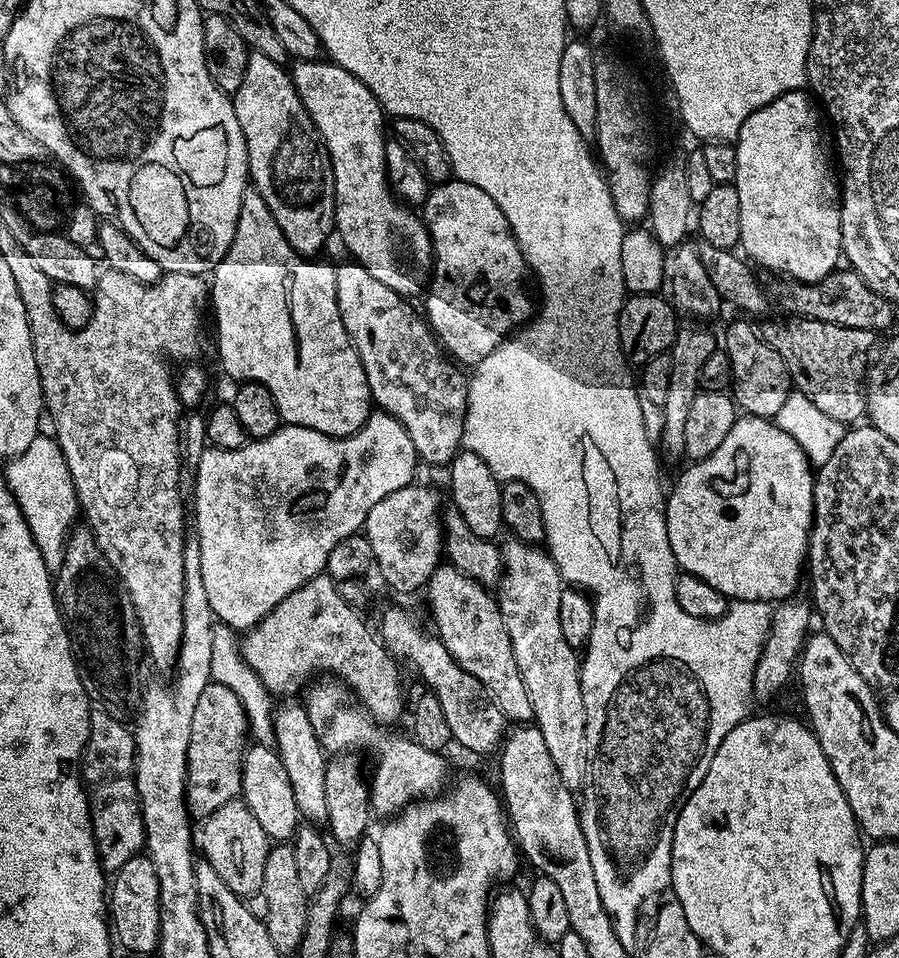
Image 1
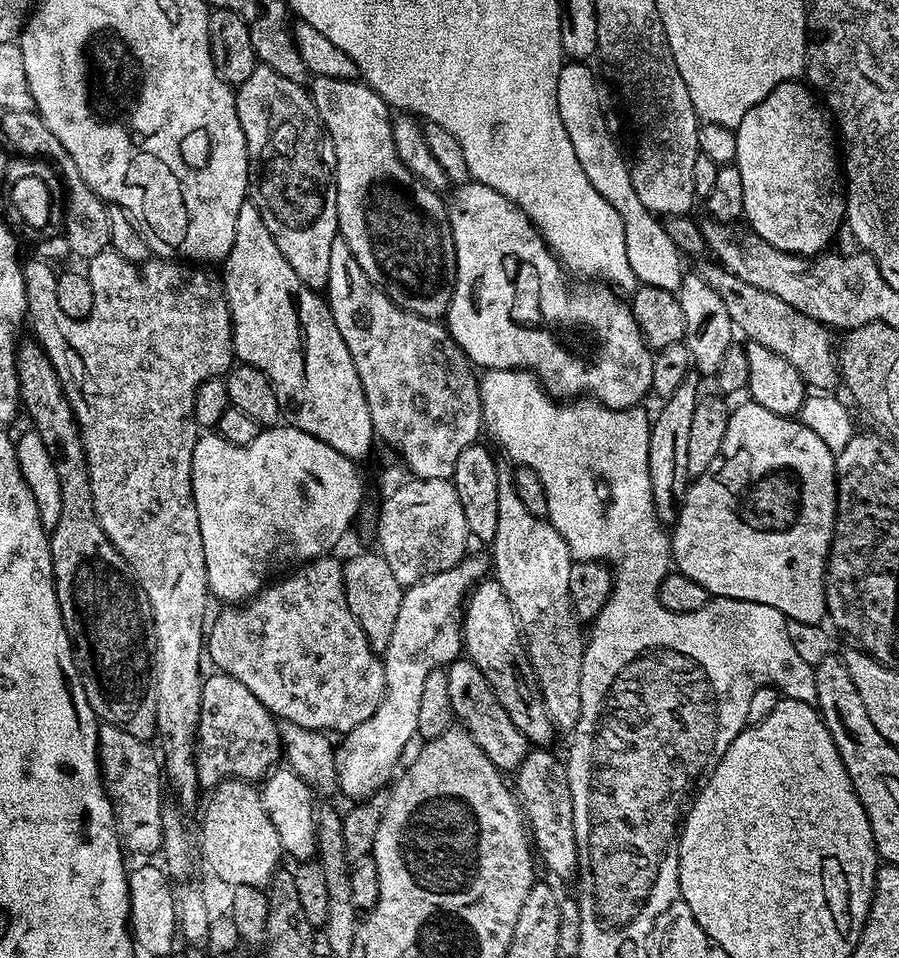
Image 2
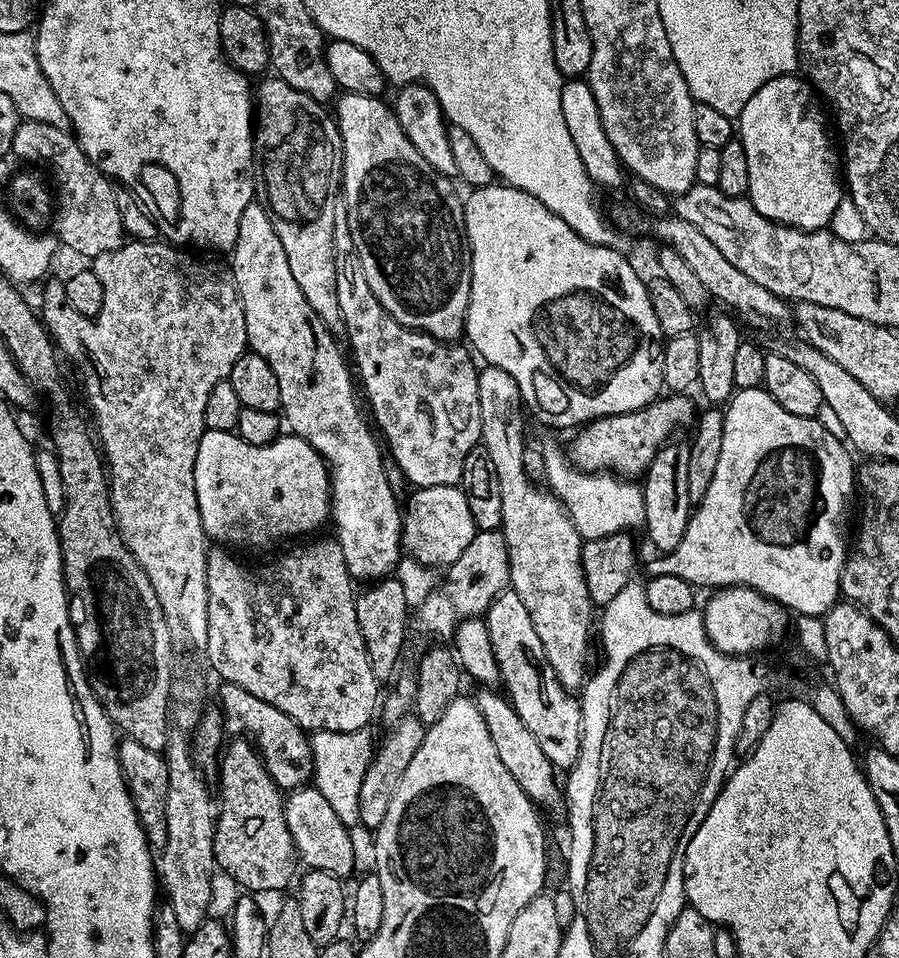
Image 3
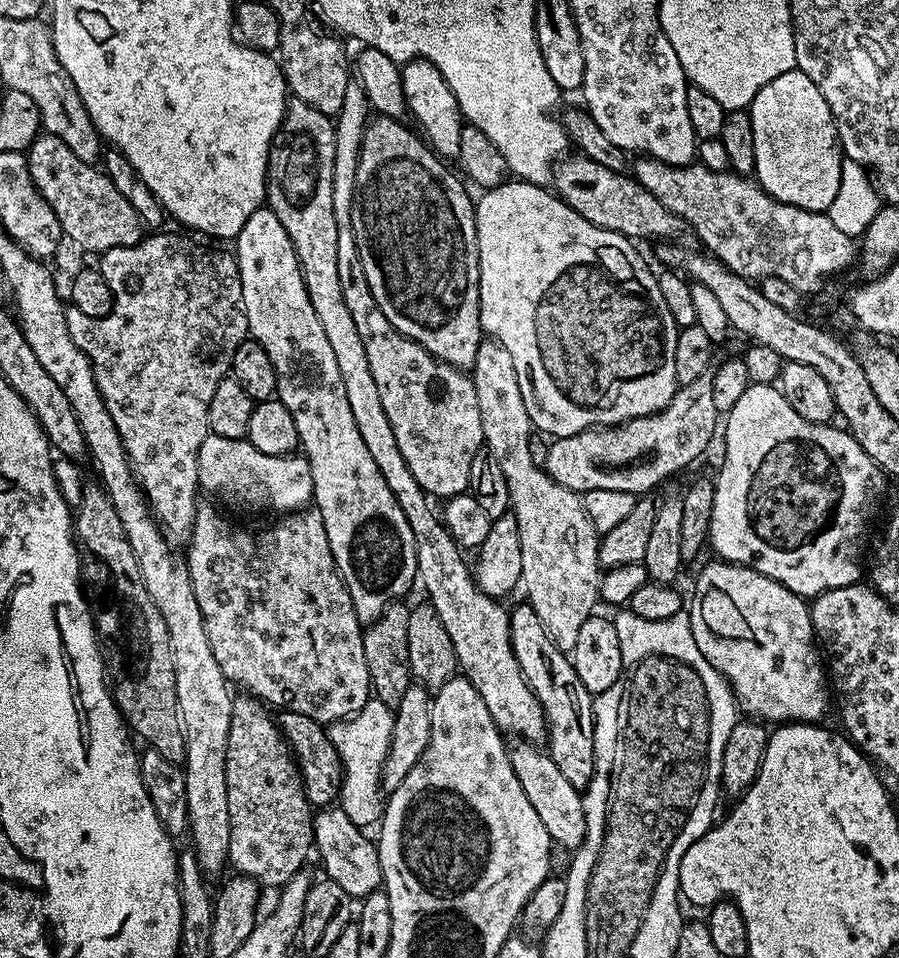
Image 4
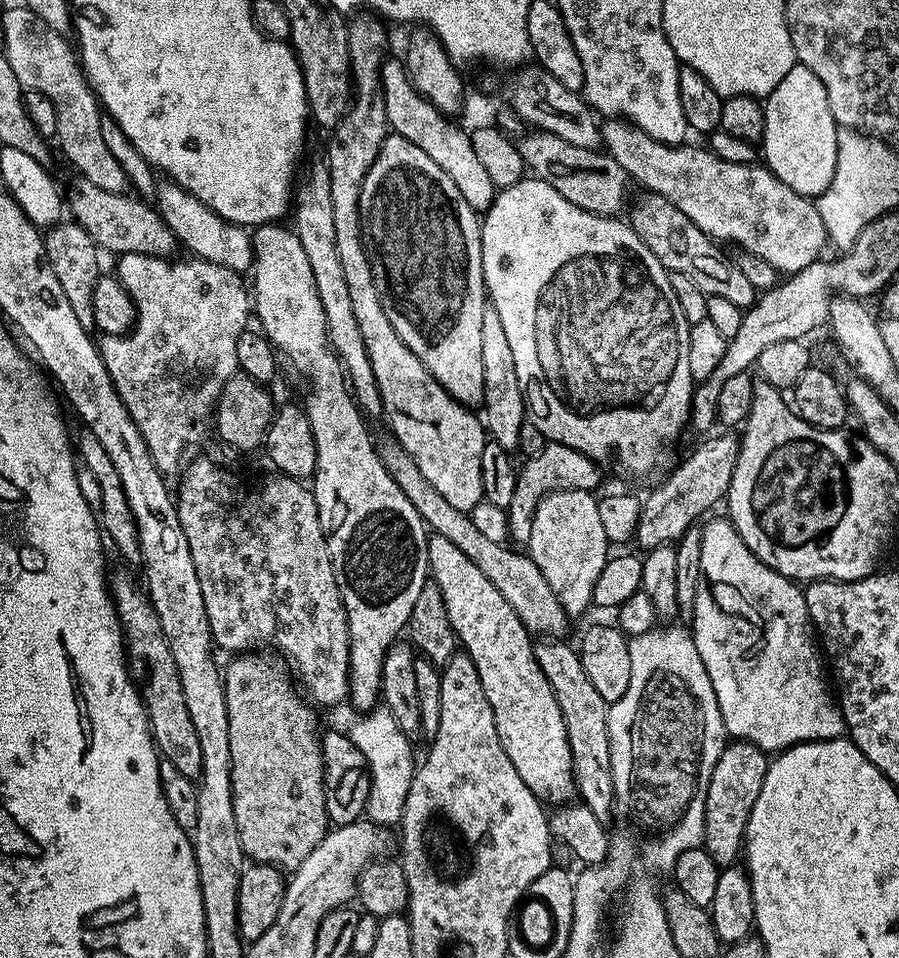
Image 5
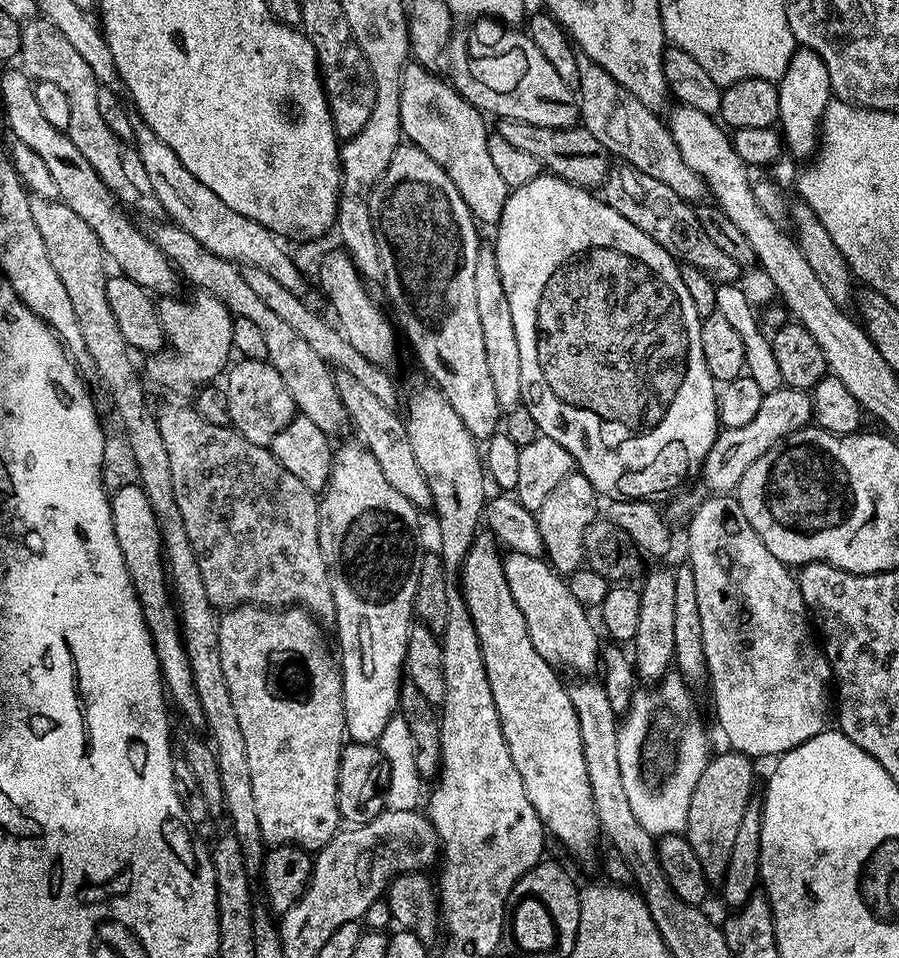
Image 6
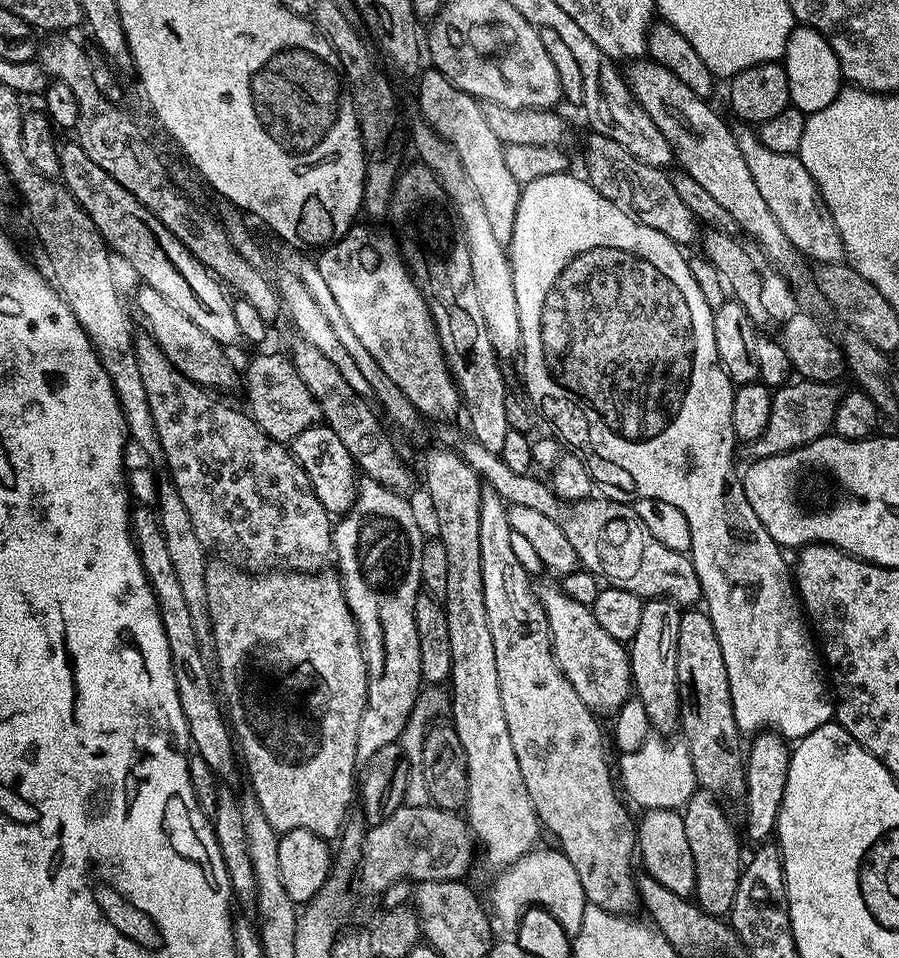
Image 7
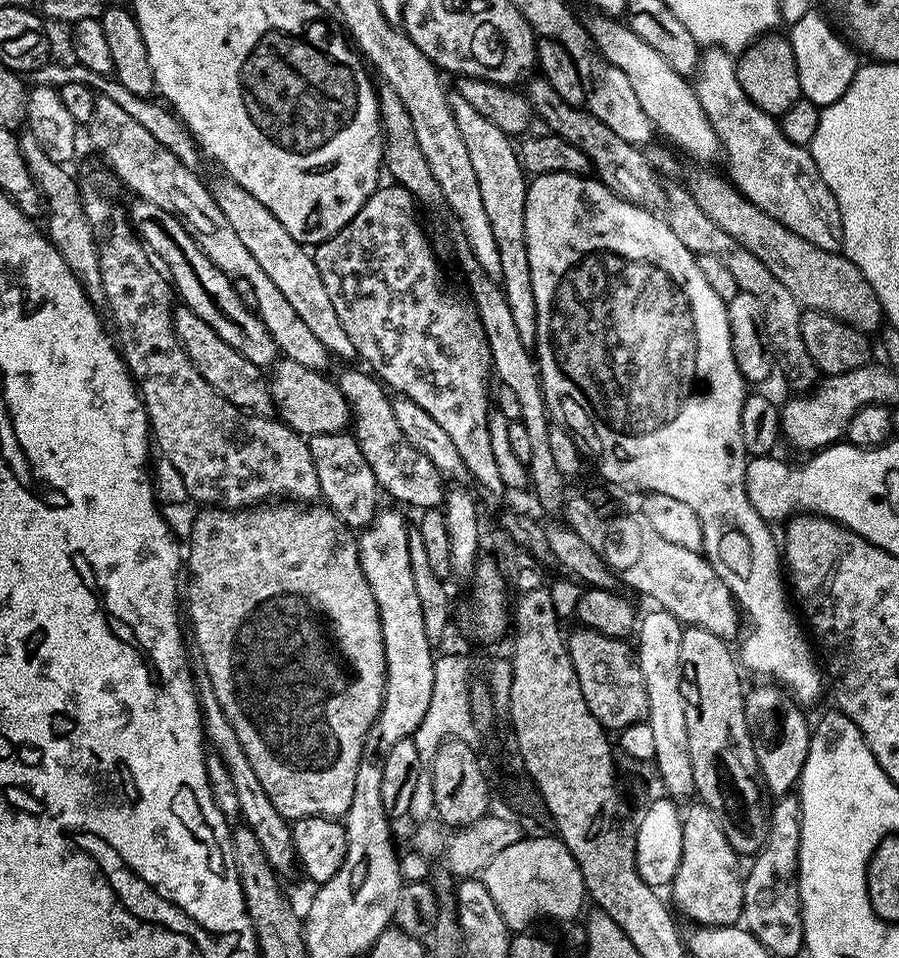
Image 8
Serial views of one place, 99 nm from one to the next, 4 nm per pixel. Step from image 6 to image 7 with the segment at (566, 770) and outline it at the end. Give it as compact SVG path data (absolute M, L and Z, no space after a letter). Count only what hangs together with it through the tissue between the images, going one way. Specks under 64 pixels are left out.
M485 487L480 494L478 530L478 546L482 546L482 598L486 602L490 638L494 638L498 690L502 690L502 711L506 714L506 727L510 729L510 742L514 742L514 755L518 758L536 816L547 831L549 828L556 835L555 843L574 866L587 903L602 910L632 914L640 904L636 876L632 872L632 855L634 858L638 852L637 827L620 802L614 768L608 765L608 756L604 753L597 713L591 712L582 698L578 698L574 686L570 686L552 656L544 607L540 605L537 589L532 589L532 580L512 540L514 533L508 518L508 504L499 496L498 490Z

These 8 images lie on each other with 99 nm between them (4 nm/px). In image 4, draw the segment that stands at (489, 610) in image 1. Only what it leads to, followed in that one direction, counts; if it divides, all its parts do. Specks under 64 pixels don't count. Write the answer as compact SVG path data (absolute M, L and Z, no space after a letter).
M521 602L516 609L513 607L508 621L514 658L518 658L518 666L538 698L548 723L546 751L554 766L562 770L563 777L583 790L594 774L594 695L586 690L582 678L578 678L571 659L550 639L542 626L542 618L538 618L531 604Z

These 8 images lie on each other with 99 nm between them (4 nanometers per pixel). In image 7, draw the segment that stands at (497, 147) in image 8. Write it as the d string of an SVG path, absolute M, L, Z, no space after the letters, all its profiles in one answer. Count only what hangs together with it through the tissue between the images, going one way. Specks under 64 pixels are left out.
M433 66L425 67L419 76L420 89L416 92L416 100L420 103L421 114L425 116L423 119L457 152L467 177L479 191L479 199L483 201L495 237L500 243L508 245L514 234L514 218L518 214L522 185L514 179L506 166L504 143L494 135L491 126L486 123L483 103L454 86L449 78Z

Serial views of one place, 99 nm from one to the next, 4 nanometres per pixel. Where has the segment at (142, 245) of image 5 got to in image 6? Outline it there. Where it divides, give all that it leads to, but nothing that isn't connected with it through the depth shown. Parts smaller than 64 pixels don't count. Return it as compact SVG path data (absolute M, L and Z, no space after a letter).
M163 223L156 229L151 229L150 235L162 250L162 254L166 254L166 258L177 273L183 279L185 276L194 287L200 288L196 290L221 300L233 317L250 318L250 322L254 322L254 326L262 330L262 338L266 341L268 351L267 361L274 366L274 370L278 370L278 374L282 374L282 382L286 382L286 390L290 390L290 396L294 398L297 413L310 418L310 422L314 422L318 430L329 434L342 431L344 424L346 428L342 398L338 398L336 378L328 361L319 357L298 331L282 318L278 318L278 315L254 294L252 287L249 287L243 278L241 265L210 254L210 250L203 248L193 236L186 234L186 230L182 230L177 224Z

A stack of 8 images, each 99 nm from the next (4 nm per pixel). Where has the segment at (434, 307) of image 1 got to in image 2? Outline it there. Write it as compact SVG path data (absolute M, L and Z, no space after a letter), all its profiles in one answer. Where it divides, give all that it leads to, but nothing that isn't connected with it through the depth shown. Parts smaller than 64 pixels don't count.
M469 182L457 184L451 189L452 197L447 197L448 221L454 234L454 250L456 251L456 285L452 291L452 301L446 313L446 327L454 342L468 355L468 359L480 370L493 368L519 368L533 373L544 386L544 391L553 398L588 398L600 401L607 408L634 408L641 403L644 395L652 392L652 357L653 349L649 348L642 330L638 326L632 305L623 295L617 294L603 282L585 283L585 288L572 288L568 285L569 277L556 255L540 236L540 231L532 225L532 219L520 209L510 198L498 194L485 184Z

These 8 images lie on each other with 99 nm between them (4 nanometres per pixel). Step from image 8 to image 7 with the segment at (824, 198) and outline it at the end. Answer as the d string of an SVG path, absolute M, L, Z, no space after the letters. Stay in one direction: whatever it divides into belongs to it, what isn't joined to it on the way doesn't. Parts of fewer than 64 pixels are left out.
M751 127L741 128L744 129L736 132L738 150L742 150L746 166L750 166L754 186L762 190L762 199L765 200L766 206L770 206L774 218L778 218L782 234L786 234L786 238L794 242L801 256L817 265L841 263L845 259L842 234L838 234L838 226L834 226L834 218L814 178L810 178L810 170L802 166L799 155L777 154L774 150L762 146L759 135Z

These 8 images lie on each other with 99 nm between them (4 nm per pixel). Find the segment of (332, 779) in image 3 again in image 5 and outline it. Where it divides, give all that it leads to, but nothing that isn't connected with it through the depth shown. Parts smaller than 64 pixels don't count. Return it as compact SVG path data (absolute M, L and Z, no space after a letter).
M377 706L367 714L357 716L360 717L353 722L352 728L350 727L350 735L354 746L362 750L368 763L370 783L366 816L373 824L392 826L399 821L414 775L413 741L402 730L398 730L398 722L394 722L388 708Z

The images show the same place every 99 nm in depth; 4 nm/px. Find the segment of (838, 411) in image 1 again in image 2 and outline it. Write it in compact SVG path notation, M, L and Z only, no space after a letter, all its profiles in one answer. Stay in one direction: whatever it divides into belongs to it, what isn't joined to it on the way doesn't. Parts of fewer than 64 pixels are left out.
M723 264L699 265L698 271L710 286L718 293L718 298L726 302L726 311L732 319L733 329L744 338L766 346L766 350L774 350L774 354L782 354L798 374L802 374L805 385L812 390L832 390L838 384L838 356L834 351L834 336L825 325L814 318L802 314L802 310L794 310L782 298L770 294L766 290L758 290L758 286L750 286L750 282L742 282L738 274L728 271Z

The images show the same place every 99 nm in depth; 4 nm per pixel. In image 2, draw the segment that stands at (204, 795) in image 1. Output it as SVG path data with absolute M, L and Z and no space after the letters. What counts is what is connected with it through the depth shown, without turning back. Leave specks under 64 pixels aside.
M216 670L213 671L213 676L210 674L204 676L204 685L202 686L202 694L200 695L200 713L198 714L198 734L196 735L196 766L197 766L197 782L199 787L204 790L211 790L213 788L217 788L219 784L224 780L246 780L249 782L260 782L263 781L264 777L268 775L269 771L277 765L281 763L282 760L282 749L280 743L280 734L279 734L279 726L277 717L273 716L272 713L266 710L266 706L262 706L262 702L258 702L258 698L254 698L254 694L250 694L250 690L246 690L246 686L242 686L242 682L238 682L238 678L234 678L233 676L228 676L222 671Z

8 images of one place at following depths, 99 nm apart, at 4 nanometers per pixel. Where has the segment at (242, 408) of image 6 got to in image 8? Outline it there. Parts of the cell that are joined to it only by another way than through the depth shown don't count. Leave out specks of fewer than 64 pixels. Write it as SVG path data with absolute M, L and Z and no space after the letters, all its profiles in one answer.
M287 358L277 359L270 369L272 407L275 415L305 438L342 432L353 419L352 409L335 379L327 380L323 371L307 368Z

